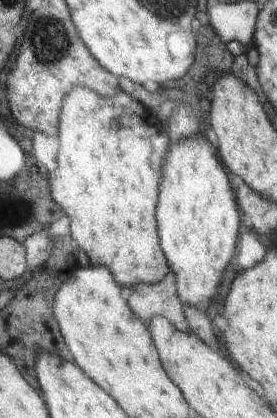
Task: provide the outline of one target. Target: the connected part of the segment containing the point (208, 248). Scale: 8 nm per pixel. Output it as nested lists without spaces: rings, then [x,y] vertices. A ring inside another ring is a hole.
[[[200,129],[193,138],[186,138],[181,142],[171,141],[170,151],[162,169],[162,203],[158,206],[158,231],[162,231],[162,251],[170,255],[169,267],[176,276],[176,289],[182,305],[202,303],[210,297],[214,297],[216,287],[222,279],[224,267],[230,263],[232,255],[236,254],[239,241],[238,229],[240,229],[240,215],[234,201],[234,195],[230,191],[228,175],[218,161],[212,145]]]

